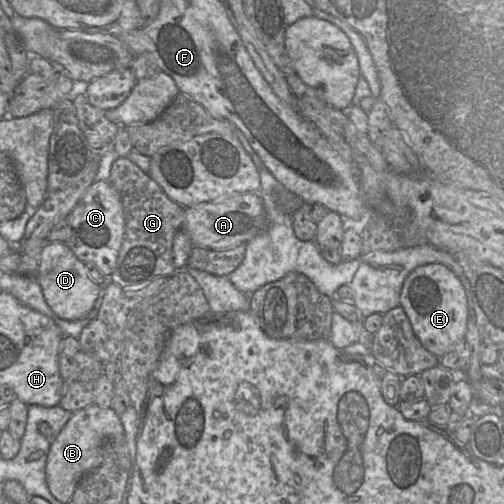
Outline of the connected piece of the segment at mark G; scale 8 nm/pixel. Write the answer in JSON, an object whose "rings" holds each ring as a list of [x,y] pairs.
{"rings":[[[118,157],[113,162],[109,181],[120,196],[126,225],[116,267],[111,276],[112,282],[123,288],[137,289],[147,286],[156,278],[175,274],[178,269],[173,262],[173,241],[177,231],[183,227],[185,208],[172,201],[148,173],[127,157]]]}

